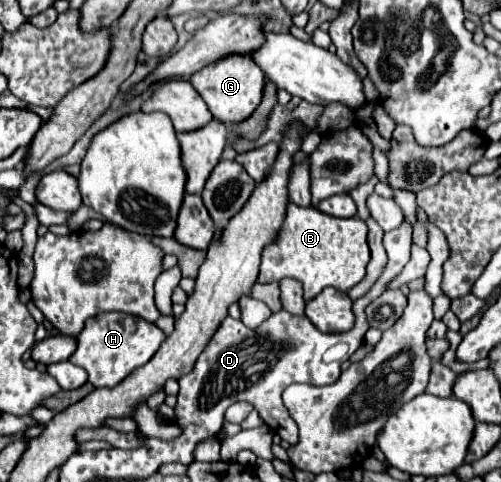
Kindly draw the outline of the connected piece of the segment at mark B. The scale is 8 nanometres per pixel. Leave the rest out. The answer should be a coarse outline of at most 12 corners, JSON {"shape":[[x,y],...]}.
{"shape":[[290,203],[258,283],[298,279],[304,301],[350,291],[370,261],[368,229]]}

